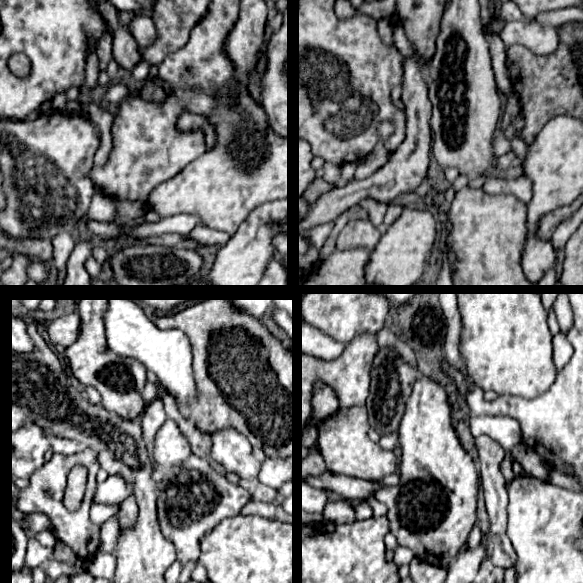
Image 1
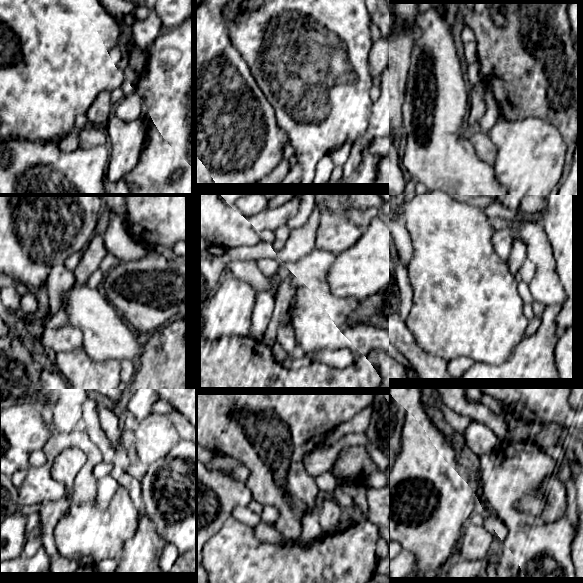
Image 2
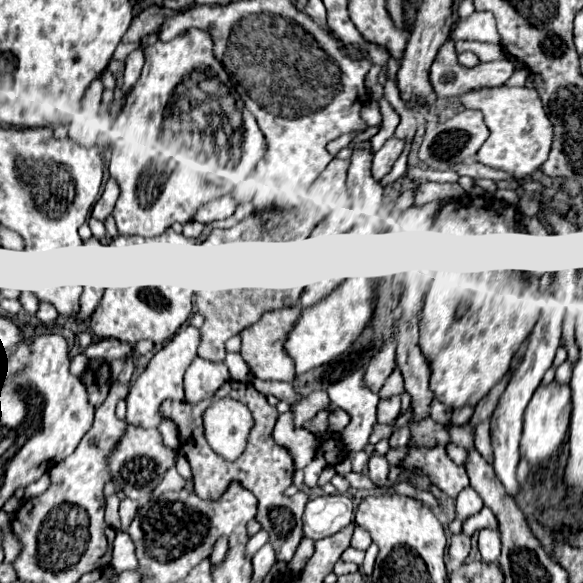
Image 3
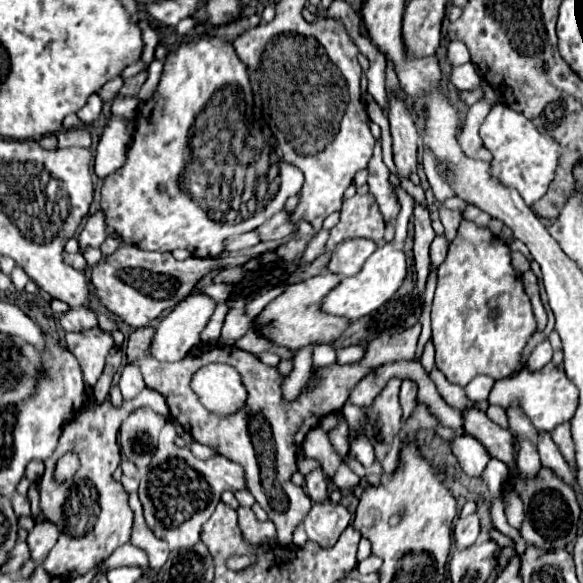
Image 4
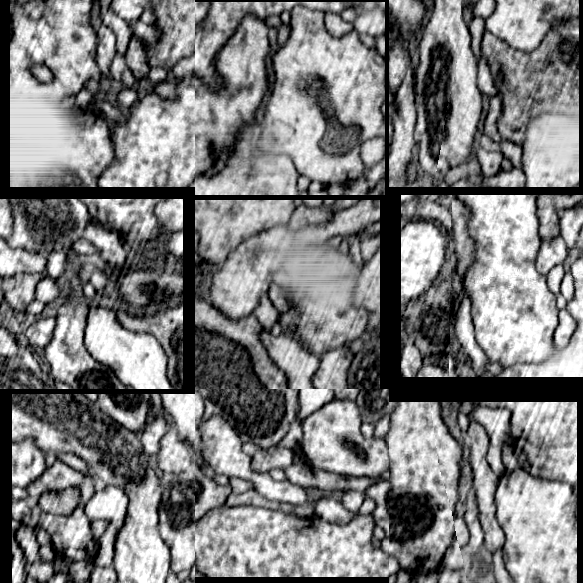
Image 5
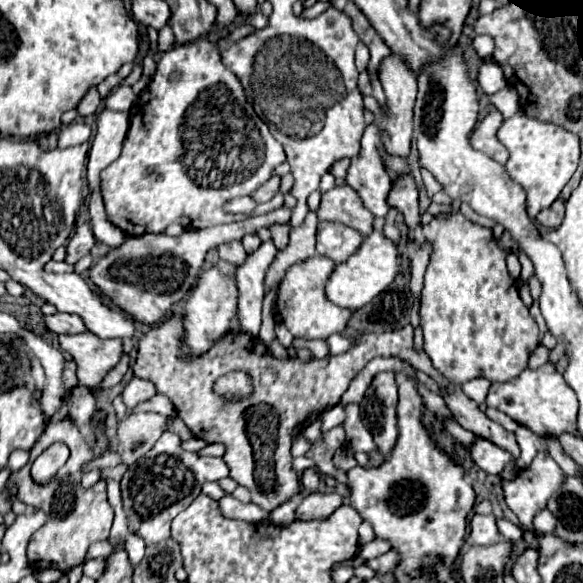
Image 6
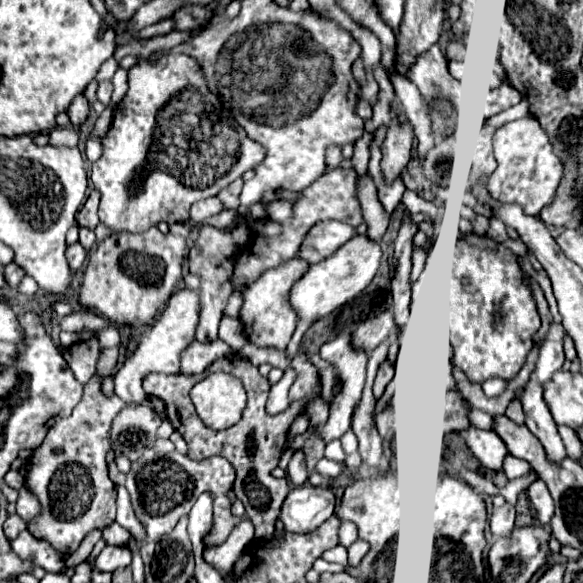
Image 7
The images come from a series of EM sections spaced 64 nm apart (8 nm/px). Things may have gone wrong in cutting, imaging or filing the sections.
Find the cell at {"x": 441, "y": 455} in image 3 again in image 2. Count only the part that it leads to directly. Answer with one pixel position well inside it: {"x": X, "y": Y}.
{"x": 480, "y": 439}

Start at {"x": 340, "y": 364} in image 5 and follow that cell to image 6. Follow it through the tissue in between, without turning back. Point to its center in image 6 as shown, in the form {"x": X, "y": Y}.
{"x": 301, "y": 391}

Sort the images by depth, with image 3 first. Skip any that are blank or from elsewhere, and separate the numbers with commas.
3, 7, 4, 6, 2, 1, 5

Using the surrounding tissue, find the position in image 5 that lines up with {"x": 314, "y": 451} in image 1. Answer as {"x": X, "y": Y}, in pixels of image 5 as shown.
{"x": 300, "y": 449}

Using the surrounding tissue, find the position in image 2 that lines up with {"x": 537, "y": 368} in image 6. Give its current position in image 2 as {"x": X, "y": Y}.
{"x": 522, "y": 344}

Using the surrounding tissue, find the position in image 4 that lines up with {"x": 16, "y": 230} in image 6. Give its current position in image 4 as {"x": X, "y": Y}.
{"x": 28, "y": 218}

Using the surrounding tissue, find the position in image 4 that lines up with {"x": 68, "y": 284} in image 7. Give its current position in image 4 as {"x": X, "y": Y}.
{"x": 71, "y": 288}

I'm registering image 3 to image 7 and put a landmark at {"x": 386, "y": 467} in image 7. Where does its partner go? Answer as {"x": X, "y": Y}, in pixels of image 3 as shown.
{"x": 397, "y": 484}

